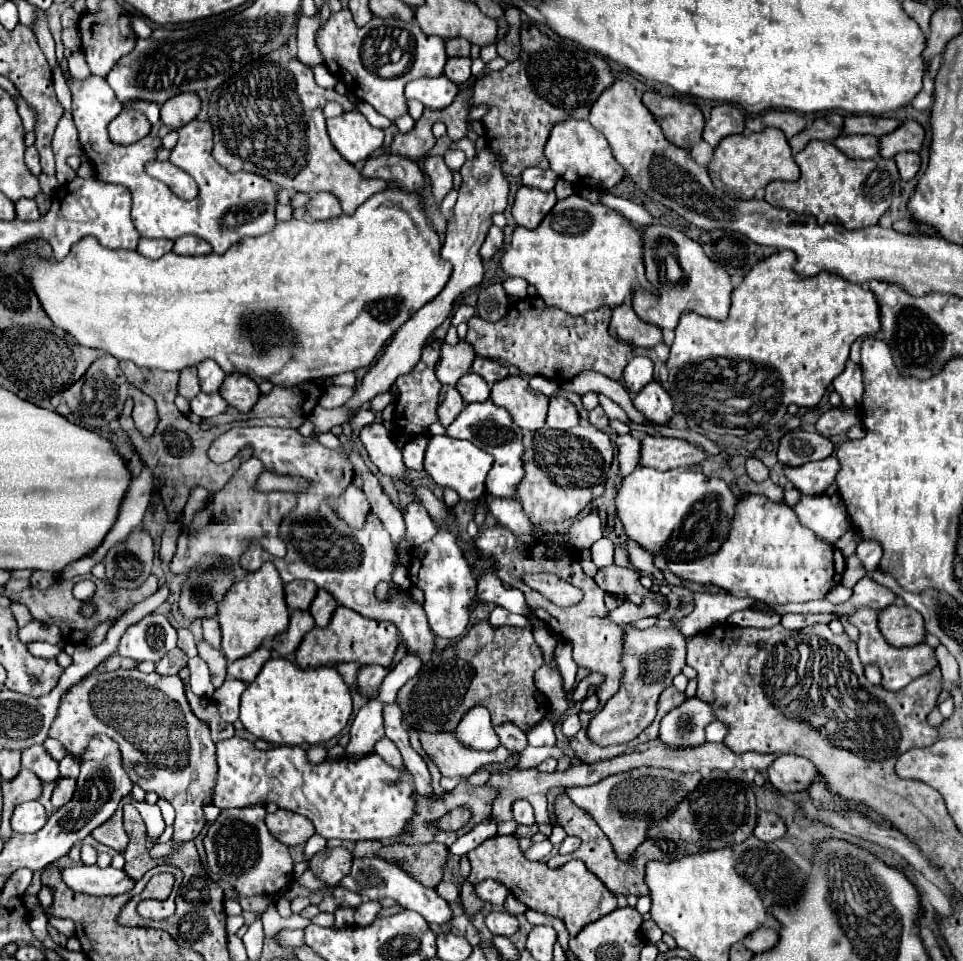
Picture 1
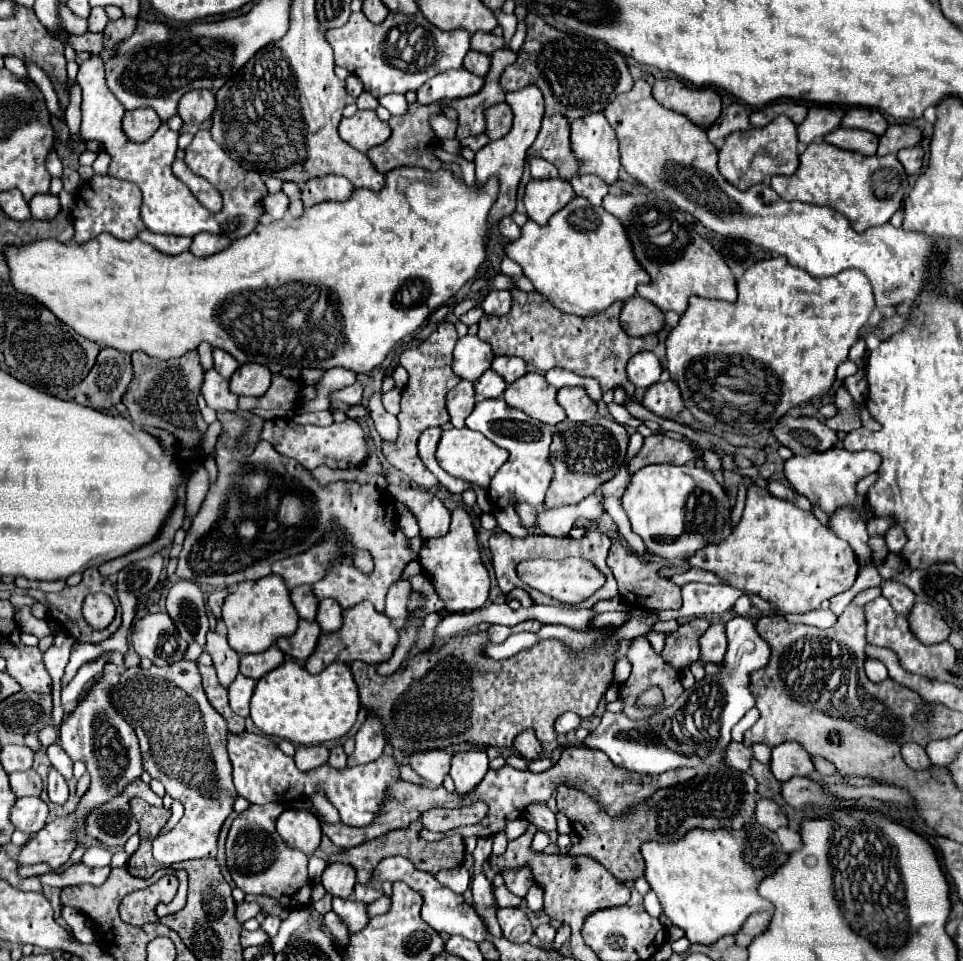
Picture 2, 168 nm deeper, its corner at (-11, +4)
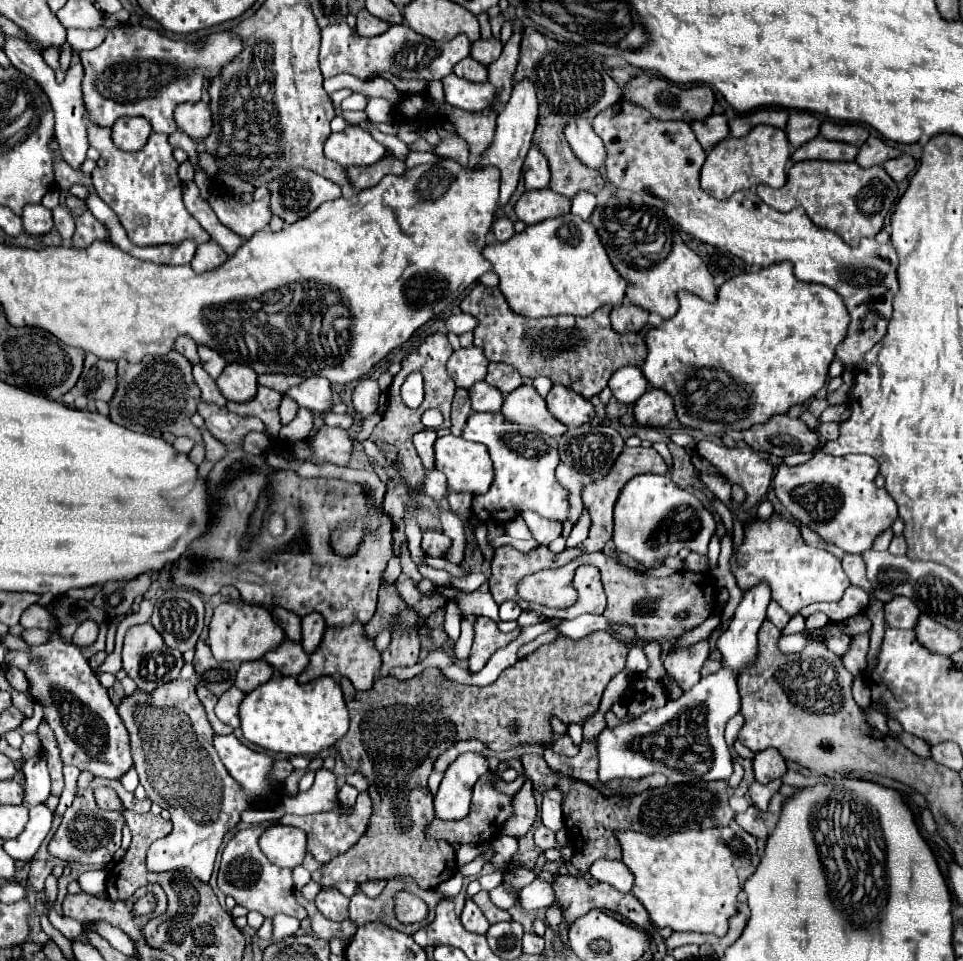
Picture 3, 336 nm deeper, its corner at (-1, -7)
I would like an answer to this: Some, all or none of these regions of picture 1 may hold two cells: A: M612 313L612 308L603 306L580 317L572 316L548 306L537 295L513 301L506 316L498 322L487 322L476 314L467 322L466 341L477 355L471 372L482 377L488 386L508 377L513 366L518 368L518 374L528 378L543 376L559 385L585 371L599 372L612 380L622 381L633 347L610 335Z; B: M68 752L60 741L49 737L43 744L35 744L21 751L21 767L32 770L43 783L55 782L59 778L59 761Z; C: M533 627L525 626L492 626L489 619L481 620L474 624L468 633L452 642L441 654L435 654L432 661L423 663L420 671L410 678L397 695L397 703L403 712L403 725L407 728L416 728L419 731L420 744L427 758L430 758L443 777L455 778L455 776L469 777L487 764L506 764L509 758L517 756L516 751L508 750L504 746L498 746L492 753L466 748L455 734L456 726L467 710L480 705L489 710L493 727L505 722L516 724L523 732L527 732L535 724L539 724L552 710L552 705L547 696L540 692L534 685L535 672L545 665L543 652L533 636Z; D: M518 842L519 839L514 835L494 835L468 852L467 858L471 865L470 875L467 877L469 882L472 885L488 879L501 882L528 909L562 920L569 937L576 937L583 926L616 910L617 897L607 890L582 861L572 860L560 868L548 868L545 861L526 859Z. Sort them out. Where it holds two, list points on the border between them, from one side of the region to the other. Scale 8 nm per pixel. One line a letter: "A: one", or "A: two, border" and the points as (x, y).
A: two, border (477, 355), (495, 358), (504, 362), (510, 368)
B: two, border (43, 744), (43, 747), (58, 762)
C: two, border (419, 731), (423, 729), (428, 731), (449, 731), (452, 733)
D: one

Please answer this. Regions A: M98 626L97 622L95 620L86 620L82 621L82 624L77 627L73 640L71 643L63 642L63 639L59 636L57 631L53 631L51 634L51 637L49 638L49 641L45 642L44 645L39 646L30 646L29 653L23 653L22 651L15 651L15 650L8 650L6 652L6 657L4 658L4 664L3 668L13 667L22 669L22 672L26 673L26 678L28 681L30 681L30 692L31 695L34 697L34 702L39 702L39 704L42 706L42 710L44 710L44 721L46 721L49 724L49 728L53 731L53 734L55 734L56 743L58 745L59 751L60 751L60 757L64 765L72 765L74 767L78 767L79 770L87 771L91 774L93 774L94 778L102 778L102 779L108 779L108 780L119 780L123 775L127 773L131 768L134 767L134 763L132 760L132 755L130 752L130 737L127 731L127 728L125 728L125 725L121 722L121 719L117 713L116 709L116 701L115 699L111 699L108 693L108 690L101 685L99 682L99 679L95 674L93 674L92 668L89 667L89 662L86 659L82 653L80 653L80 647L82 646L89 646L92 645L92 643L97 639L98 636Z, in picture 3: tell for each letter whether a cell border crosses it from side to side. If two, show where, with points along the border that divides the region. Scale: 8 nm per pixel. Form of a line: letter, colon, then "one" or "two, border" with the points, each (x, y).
A: one

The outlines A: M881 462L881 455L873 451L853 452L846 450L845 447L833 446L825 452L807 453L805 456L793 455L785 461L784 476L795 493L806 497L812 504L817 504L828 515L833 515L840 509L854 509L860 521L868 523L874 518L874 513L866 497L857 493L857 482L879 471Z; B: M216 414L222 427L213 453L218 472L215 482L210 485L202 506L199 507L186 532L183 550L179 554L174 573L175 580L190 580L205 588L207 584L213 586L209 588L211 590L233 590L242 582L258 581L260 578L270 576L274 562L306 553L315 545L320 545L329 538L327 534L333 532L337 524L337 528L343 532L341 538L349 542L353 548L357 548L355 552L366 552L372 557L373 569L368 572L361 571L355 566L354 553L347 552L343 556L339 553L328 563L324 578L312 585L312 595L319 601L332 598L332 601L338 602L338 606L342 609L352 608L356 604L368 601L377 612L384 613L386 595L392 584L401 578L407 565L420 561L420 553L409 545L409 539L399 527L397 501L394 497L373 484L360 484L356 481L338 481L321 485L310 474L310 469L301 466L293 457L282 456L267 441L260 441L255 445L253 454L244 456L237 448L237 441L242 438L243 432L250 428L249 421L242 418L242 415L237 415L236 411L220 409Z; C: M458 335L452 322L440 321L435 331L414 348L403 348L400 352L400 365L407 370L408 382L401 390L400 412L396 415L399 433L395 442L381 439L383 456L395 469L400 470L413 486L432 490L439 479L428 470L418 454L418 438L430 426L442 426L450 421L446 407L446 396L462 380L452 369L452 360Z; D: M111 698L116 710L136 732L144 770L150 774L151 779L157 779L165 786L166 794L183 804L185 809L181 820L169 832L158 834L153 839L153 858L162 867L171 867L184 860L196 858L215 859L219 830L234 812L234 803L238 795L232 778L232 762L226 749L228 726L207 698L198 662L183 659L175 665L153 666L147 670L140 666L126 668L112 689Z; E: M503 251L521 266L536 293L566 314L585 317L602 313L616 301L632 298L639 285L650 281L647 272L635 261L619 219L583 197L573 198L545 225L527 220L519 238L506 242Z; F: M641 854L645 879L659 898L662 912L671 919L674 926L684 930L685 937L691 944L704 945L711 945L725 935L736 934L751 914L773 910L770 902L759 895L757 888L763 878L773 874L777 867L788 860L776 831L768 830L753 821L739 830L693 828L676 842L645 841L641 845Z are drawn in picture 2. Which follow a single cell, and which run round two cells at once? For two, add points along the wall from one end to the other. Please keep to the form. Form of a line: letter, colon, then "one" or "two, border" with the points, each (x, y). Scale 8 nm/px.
A: one
B: one
C: one
D: one
E: one
F: one

